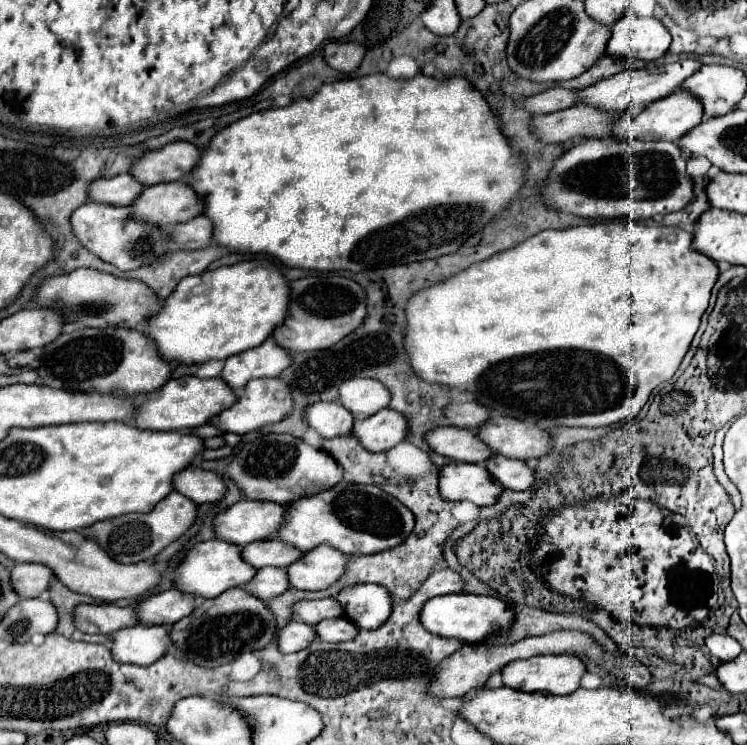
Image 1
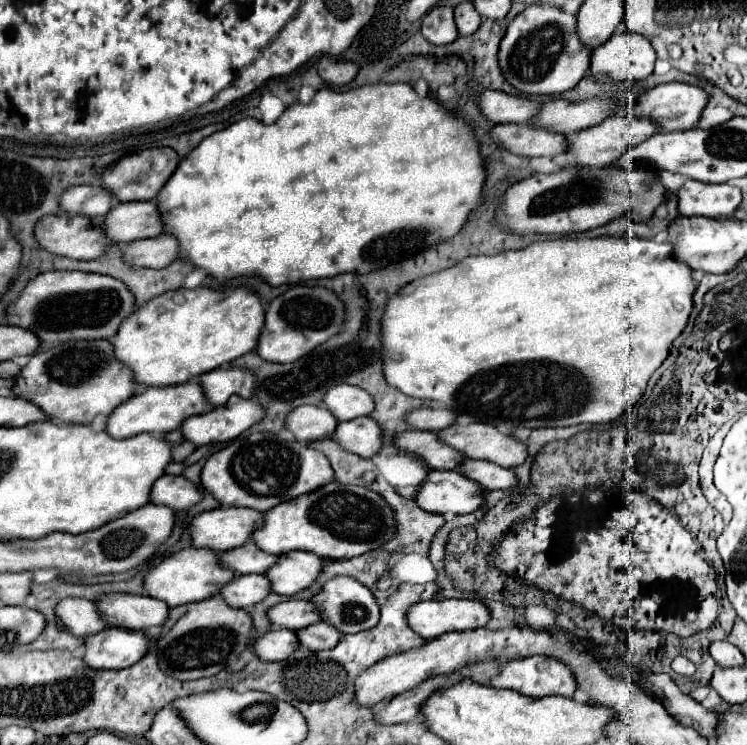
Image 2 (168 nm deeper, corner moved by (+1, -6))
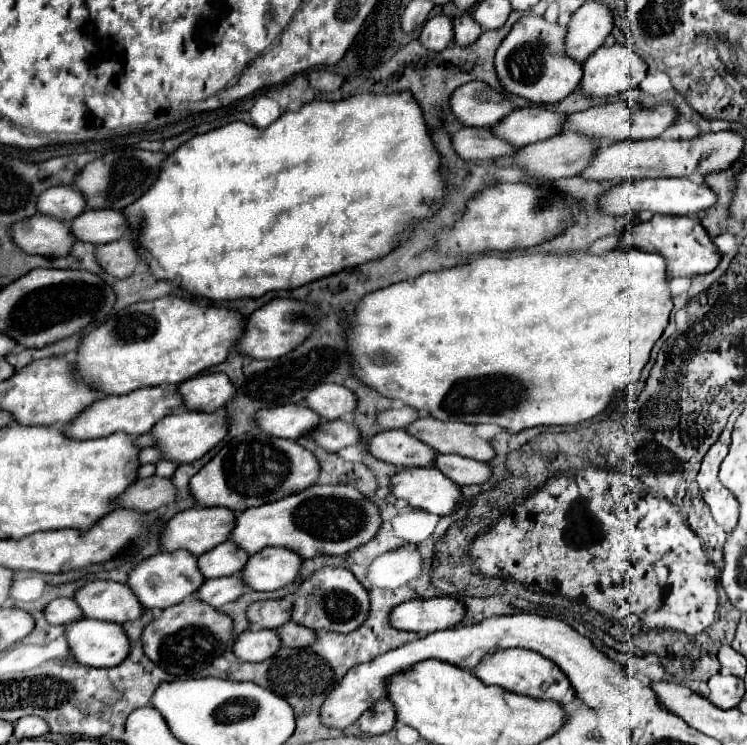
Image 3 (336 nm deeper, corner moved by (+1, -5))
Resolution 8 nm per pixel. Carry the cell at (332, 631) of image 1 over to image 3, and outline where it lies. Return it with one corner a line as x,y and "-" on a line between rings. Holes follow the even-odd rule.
287,622
277,632
281,636
281,642
285,646
291,646
291,648
293,646
295,648
305,648
305,646
311,646
315,642
315,630
307,630
305,626
299,626
295,622

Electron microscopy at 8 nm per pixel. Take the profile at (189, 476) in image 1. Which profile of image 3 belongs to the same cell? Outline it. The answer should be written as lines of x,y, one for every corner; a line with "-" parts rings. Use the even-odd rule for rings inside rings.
149,476
131,484
123,496
119,496
119,508
137,508
143,512
159,510
177,498
177,488
169,478

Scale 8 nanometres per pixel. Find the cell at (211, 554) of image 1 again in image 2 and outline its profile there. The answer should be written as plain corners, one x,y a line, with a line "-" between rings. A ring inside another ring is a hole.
187,547
187,549
181,549
169,557
165,557
159,565
149,569
149,573
143,579
143,589
145,589
145,595
161,599
169,607
179,607
183,603
193,603
193,601
207,599
207,597
219,593
219,589
225,583
229,583
233,577
235,577
233,571
221,567
219,553
209,551
209,549

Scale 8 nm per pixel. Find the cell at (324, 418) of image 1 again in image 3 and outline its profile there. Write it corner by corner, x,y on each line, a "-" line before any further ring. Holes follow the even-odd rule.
287,404
257,412
257,424
271,436
297,440
313,432
321,424
321,418
309,406

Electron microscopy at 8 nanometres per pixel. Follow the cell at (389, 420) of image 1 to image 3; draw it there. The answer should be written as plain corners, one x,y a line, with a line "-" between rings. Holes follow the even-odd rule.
335,420
335,422
323,422
317,430
311,432
311,438
319,442
325,450
339,452
345,446
359,442
359,428
355,428
353,422
347,420

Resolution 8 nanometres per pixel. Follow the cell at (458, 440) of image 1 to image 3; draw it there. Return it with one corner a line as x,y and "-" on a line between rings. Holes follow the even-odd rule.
385,430
375,434
375,438
371,438
369,452
375,458
401,468
433,466
435,458
439,456
433,448
417,440
407,430

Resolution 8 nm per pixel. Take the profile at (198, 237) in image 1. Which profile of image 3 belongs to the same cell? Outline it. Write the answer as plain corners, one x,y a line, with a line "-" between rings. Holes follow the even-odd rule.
121,238
119,242
109,242
107,246
99,246
97,254
99,254
99,264
117,278
127,278
135,270
145,266
145,262
139,258
135,250
135,244
127,238

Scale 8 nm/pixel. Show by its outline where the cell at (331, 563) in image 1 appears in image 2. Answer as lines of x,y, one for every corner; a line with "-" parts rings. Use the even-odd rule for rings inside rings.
289,551
287,555
279,555
275,567
267,569
267,579
271,591
279,595
295,595
309,587
319,571
323,561
307,551

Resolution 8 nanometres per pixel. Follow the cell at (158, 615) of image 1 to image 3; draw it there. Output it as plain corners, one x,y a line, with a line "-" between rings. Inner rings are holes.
97,580
83,586
73,596
83,614
87,618
125,624
141,618
145,608
139,604
135,594
129,590
127,584
111,582
111,580

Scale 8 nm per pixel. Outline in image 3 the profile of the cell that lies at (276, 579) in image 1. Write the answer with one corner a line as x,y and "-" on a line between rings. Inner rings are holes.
235,574
235,576
205,580
201,590
195,592
195,596
213,608
221,608
229,602
235,602
245,592
249,592
249,586
245,586
243,578
239,578
239,574

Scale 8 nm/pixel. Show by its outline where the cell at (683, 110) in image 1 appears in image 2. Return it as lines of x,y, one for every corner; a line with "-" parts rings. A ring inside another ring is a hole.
611,115
599,125
565,135
567,153
573,155
573,159
579,167
605,167
605,165
615,163
623,155
623,151
627,151
629,147
633,147
637,143
643,143
653,133
657,133
657,129
649,119
629,119
629,117
625,119
625,115

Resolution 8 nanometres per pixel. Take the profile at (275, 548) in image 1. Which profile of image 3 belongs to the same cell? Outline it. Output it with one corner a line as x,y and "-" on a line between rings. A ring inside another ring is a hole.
223,542
215,550
199,556
199,570
205,578
221,578
233,576
245,568
249,554
239,548
235,542

